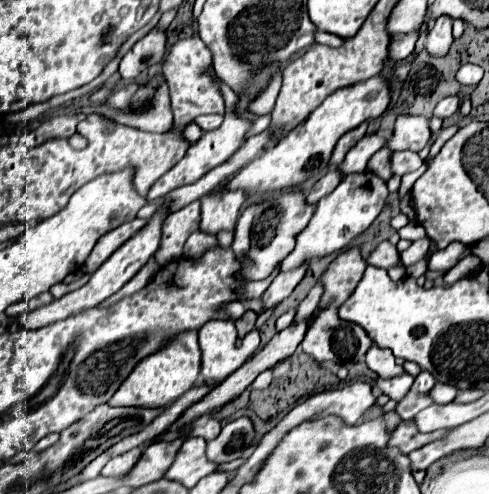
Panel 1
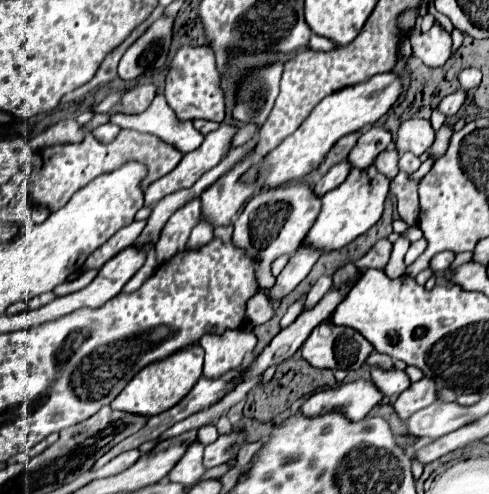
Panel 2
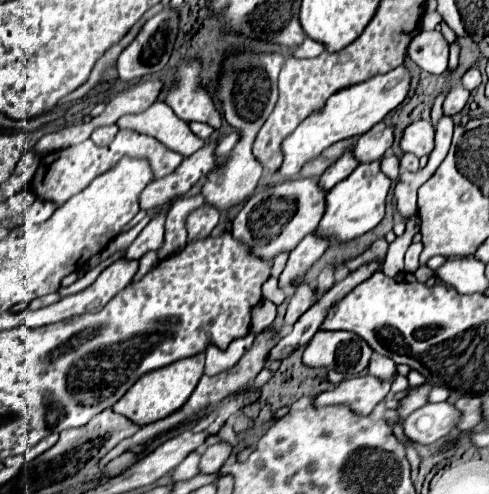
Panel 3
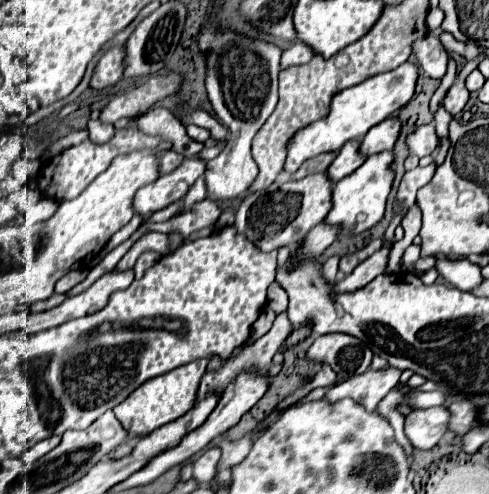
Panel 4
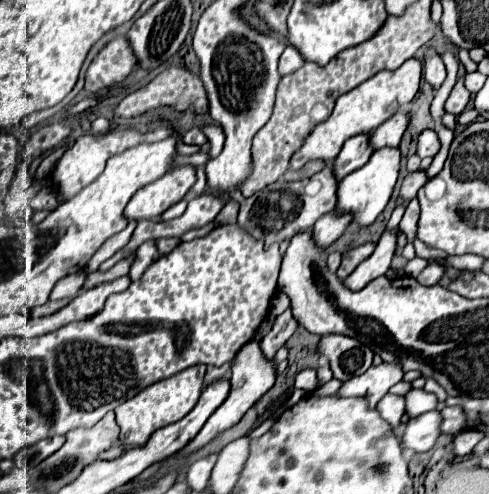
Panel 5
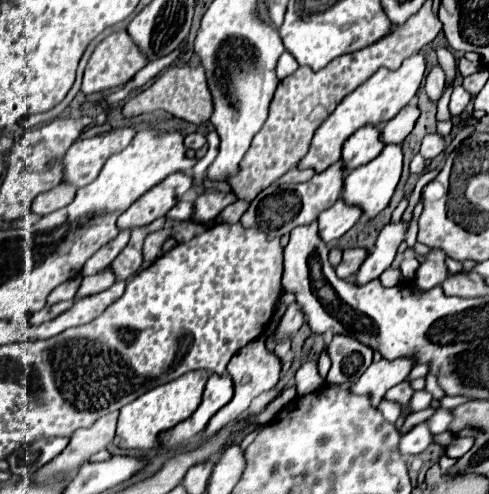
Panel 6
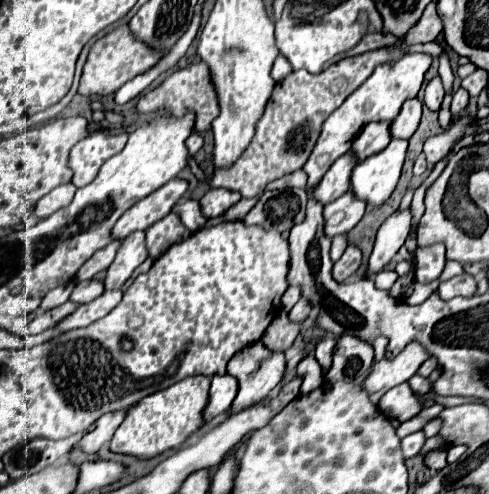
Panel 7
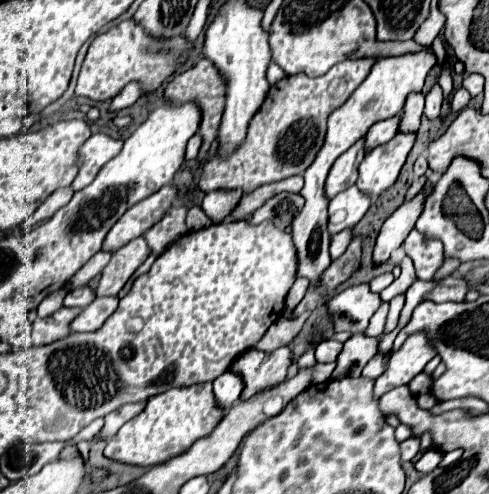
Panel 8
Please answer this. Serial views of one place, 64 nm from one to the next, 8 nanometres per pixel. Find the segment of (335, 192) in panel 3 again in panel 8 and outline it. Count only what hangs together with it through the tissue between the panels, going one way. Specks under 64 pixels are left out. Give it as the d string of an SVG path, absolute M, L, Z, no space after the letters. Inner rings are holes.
M396 134L388 144L374 148L358 168L356 186L360 192L376 200L382 192L394 186L408 152L412 150L414 134Z

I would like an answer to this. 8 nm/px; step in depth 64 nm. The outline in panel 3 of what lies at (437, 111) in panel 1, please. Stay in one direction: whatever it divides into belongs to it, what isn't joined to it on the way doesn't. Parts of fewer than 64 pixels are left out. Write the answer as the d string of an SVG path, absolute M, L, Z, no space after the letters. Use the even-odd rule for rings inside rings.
M456 86L454 90L450 90L446 94L446 98L444 98L444 114L446 116L458 114L466 106L468 96L470 96L470 92L466 88L462 88L462 86Z

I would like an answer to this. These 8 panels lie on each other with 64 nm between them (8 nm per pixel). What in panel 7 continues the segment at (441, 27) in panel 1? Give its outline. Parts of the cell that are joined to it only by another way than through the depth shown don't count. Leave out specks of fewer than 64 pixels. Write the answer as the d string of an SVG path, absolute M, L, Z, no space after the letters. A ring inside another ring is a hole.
M434 76L428 86L426 86L426 94L424 94L424 104L430 108L430 110L438 110L440 104L442 104L442 98L444 98L444 88L442 88L442 78L440 76Z

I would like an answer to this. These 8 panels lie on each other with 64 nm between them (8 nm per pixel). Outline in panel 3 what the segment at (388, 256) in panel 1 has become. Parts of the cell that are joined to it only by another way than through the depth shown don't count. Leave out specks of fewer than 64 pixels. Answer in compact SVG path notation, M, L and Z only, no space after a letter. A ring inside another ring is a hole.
M380 238L380 240L376 240L364 254L360 254L358 258L354 258L354 260L350 260L348 264L346 264L346 268L352 272L352 270L356 270L356 268L360 268L360 266L364 266L364 264L370 264L370 262L384 262L386 260L386 252L388 252L388 242L384 240L384 238Z

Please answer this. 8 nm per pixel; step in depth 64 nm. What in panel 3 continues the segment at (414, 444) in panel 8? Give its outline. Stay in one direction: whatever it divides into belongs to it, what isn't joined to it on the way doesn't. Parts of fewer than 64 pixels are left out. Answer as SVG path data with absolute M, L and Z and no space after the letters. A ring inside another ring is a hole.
M450 402L426 404L404 420L404 434L420 444L432 444L448 436L460 422L462 412Z

